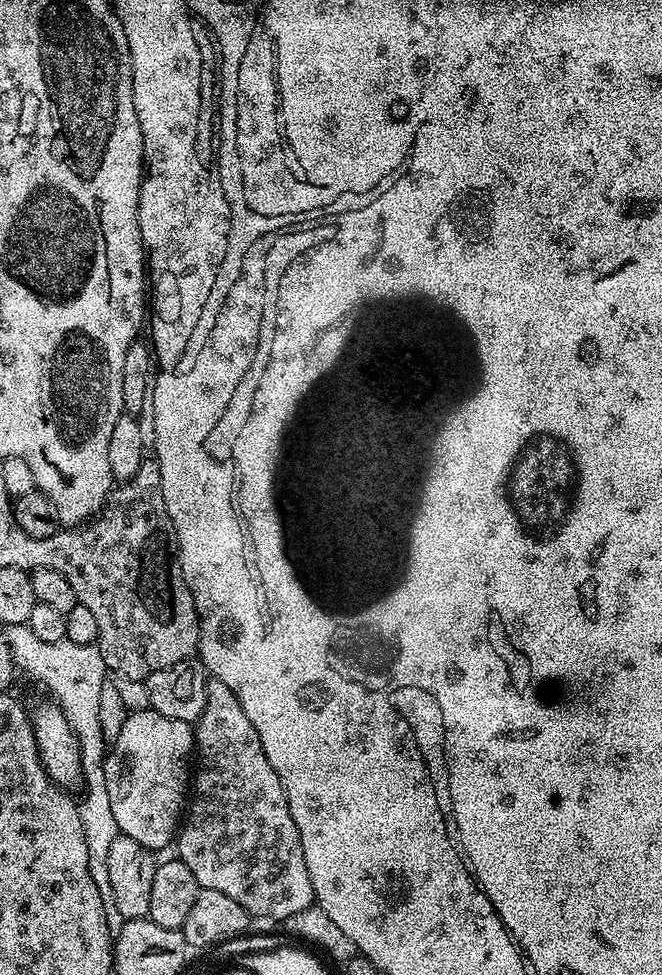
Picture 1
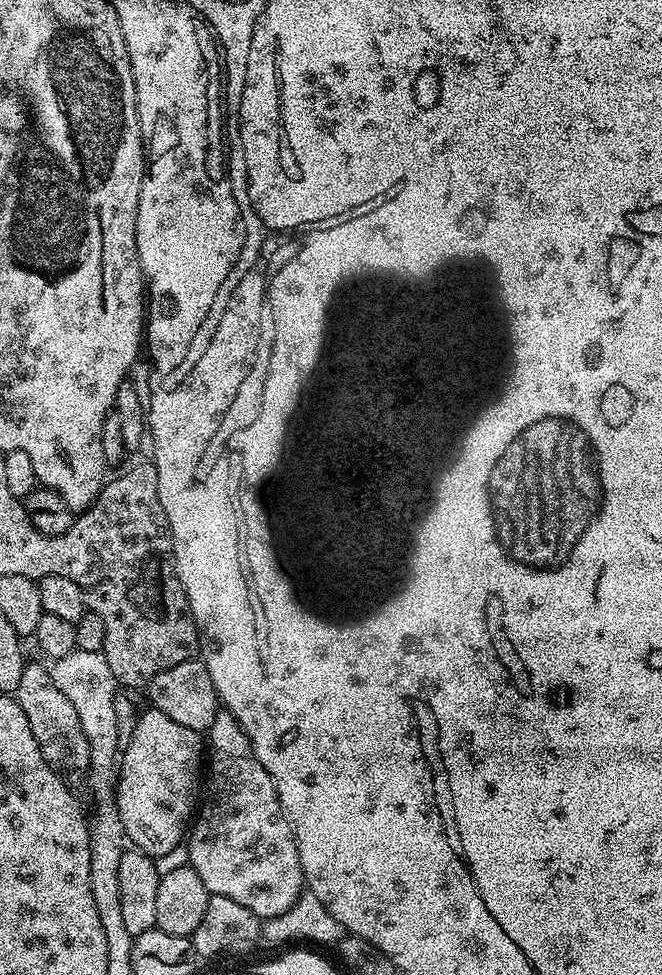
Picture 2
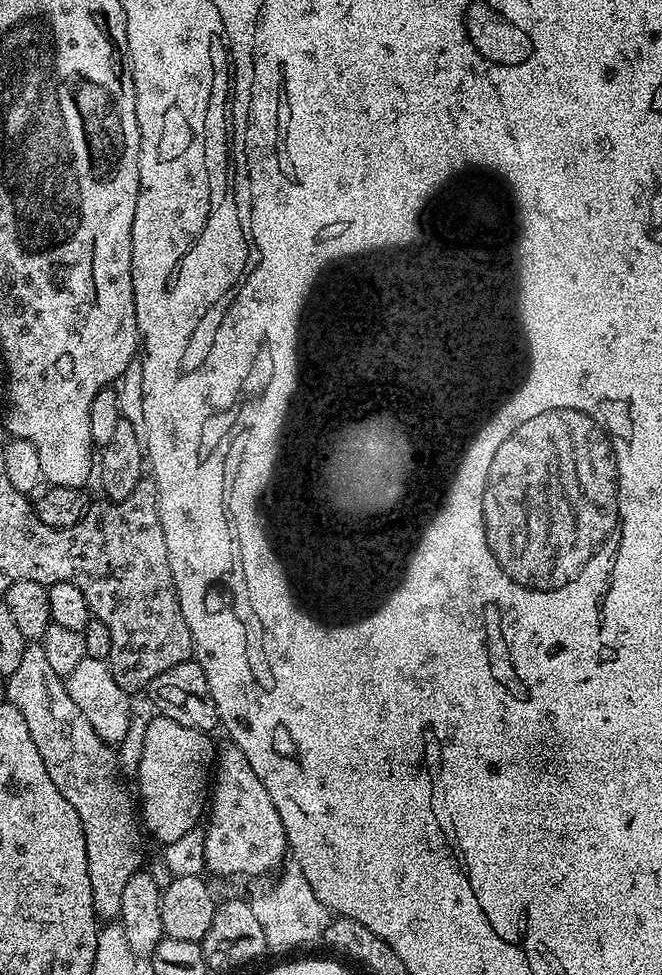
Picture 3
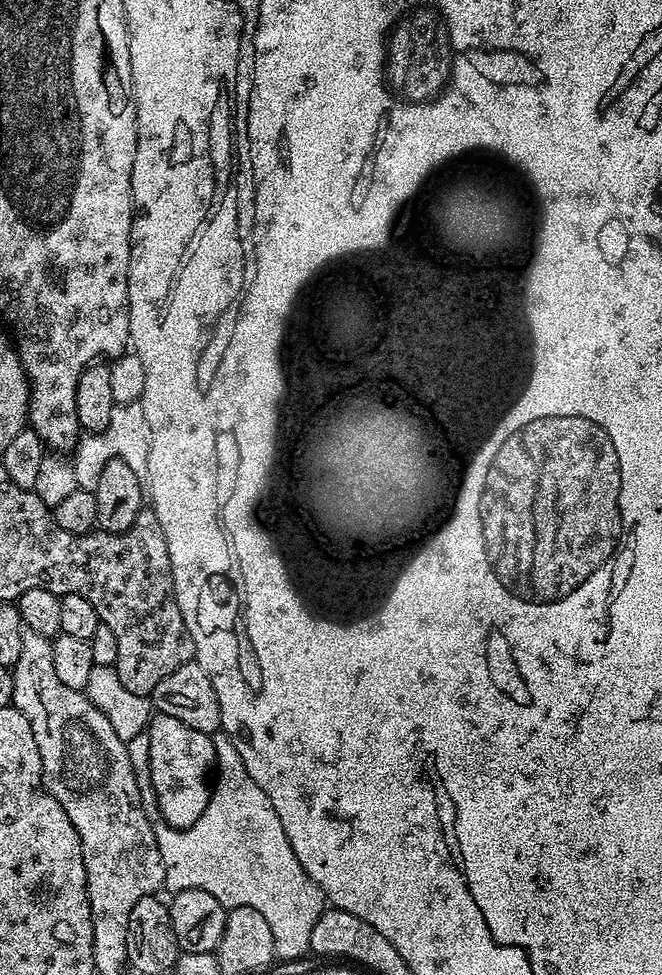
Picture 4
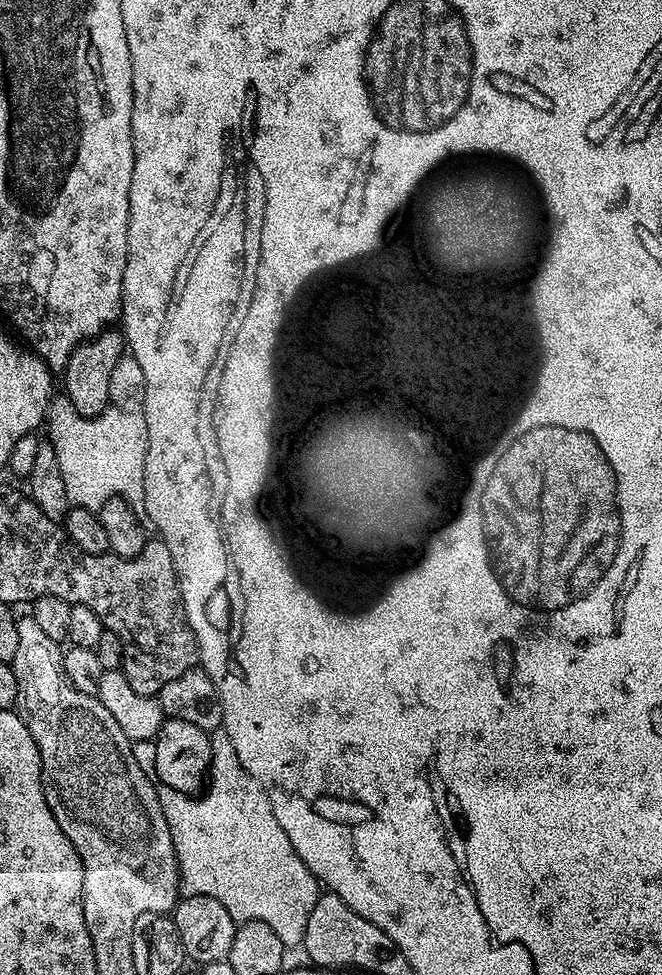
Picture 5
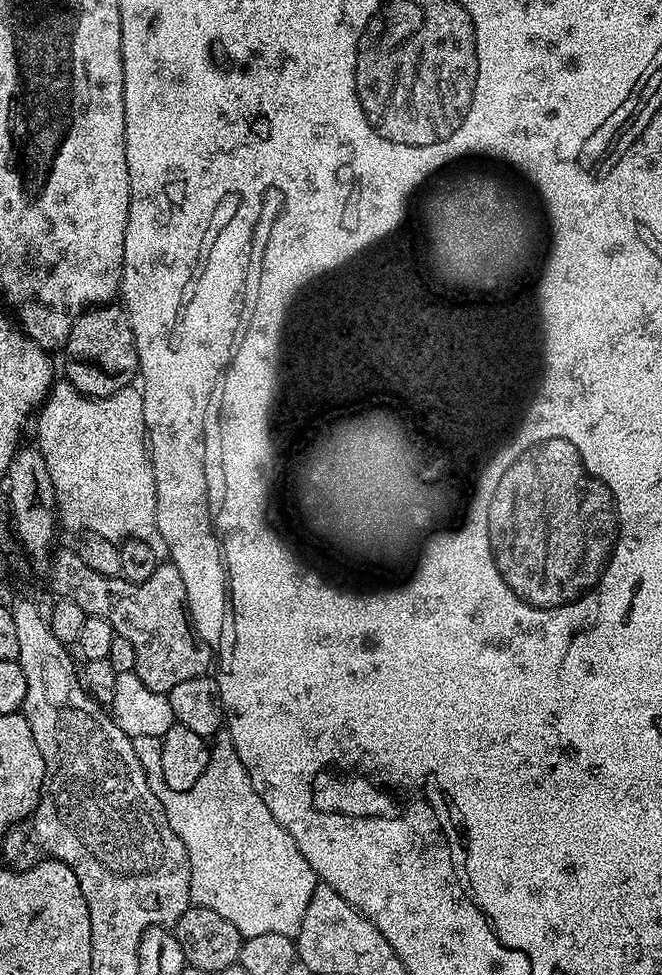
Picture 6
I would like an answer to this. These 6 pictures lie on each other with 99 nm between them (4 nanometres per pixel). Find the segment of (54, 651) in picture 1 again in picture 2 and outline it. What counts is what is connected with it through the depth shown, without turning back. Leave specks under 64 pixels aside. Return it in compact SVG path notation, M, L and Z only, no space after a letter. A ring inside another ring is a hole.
M74 651L66 658L53 660L50 671L54 686L70 698L78 722L82 724L82 734L90 746L90 758L86 769L88 788L92 791L92 800L96 803L96 813L91 813L90 846L90 890L94 890L94 907L98 909L98 918L102 924L122 922L122 898L118 895L118 862L126 850L124 827L116 805L116 777L118 775L118 757L122 747L118 740L117 715L114 714L114 700L118 685L106 662L103 652Z

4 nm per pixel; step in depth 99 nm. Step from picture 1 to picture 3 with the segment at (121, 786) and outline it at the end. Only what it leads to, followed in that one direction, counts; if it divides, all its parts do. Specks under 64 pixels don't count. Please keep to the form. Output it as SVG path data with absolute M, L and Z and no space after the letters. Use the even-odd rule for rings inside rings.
M159 714L153 717L146 726L142 758L138 762L134 783L140 787L138 812L142 817L143 831L160 840L161 845L166 845L178 842L182 834L193 831L201 823L218 748L215 743L212 745L213 737L207 732L190 730L190 726L181 726Z

